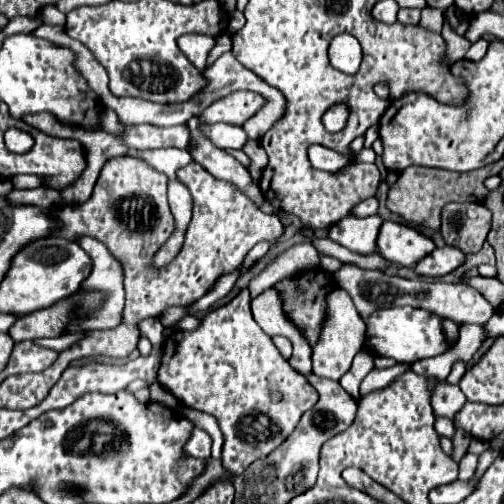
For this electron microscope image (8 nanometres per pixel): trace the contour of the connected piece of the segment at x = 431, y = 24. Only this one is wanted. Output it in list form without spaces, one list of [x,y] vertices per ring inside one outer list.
[[[423,8],[421,12],[421,22],[419,22],[423,28],[429,28],[433,32],[441,32],[441,10],[437,8]]]

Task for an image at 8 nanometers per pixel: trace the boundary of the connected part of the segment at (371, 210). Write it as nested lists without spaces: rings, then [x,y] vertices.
[[[373,196],[373,198],[363,200],[361,204],[357,204],[351,210],[351,214],[355,214],[355,216],[371,216],[371,214],[377,214],[377,210],[379,210],[379,200]]]

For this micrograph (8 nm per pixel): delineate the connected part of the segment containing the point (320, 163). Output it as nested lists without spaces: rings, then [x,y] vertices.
[[[317,144],[309,148],[309,156],[311,156],[313,168],[325,170],[325,172],[339,172],[351,160],[351,156],[341,155],[325,146],[317,146]]]

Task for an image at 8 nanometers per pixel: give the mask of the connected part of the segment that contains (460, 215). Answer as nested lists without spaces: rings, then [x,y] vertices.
[[[451,202],[443,208],[443,240],[451,246],[461,248],[465,254],[479,252],[489,230],[491,212],[483,204]]]

